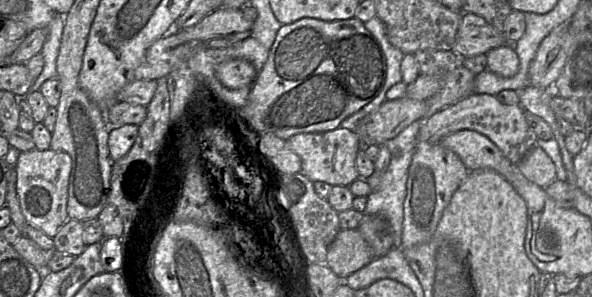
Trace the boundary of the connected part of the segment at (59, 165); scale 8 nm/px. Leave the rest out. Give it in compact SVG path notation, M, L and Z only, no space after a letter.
M50 148L21 152L16 163L16 191L22 214L28 224L38 227L51 238L69 219L67 201L71 168L72 159L68 153Z

